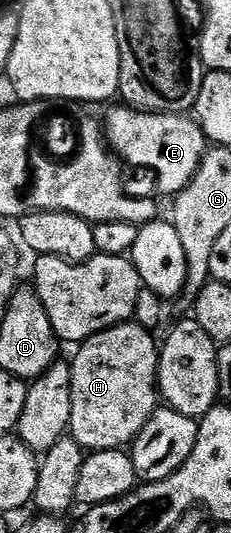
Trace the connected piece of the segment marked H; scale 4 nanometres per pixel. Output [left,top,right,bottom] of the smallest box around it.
[70,323,160,451]

